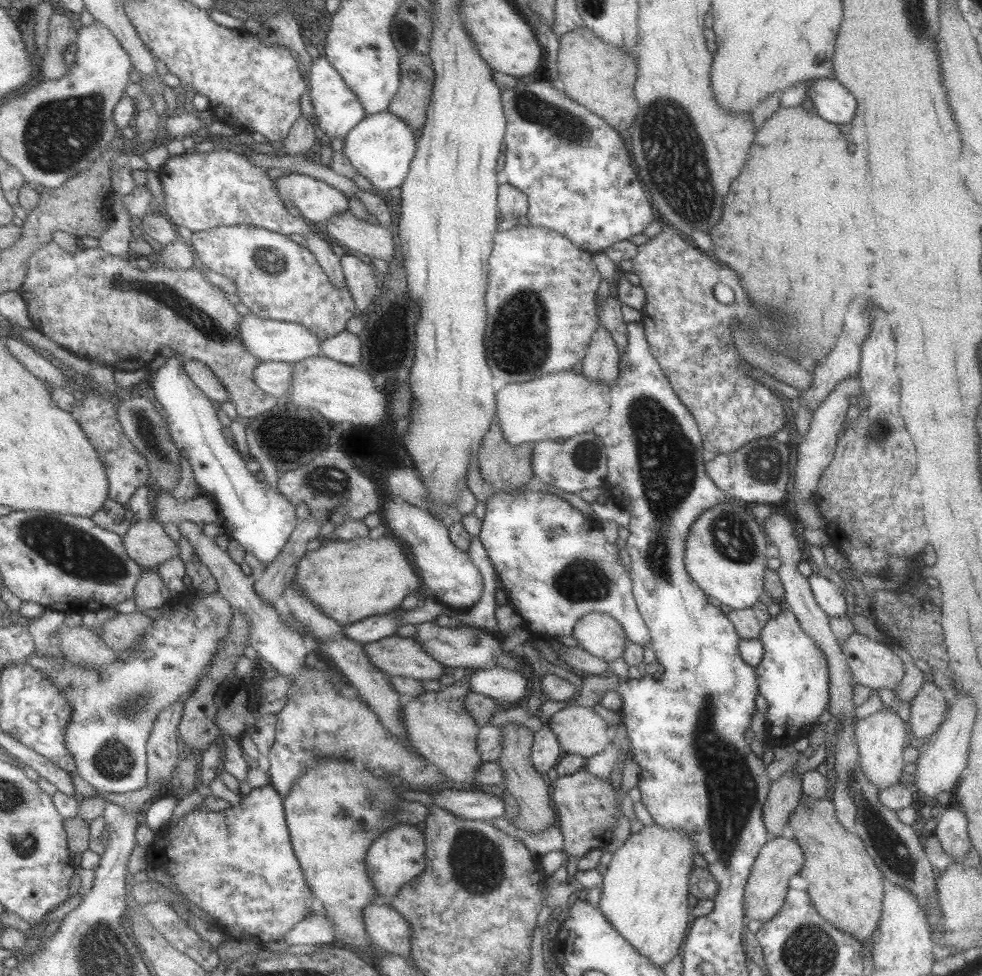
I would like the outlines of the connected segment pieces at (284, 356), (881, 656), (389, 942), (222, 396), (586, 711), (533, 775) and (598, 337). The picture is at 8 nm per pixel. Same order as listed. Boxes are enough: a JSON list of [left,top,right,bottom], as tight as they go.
[[238,314,323,363],[840,632,904,691],[363,903,412,959],[184,359,230,402],[547,703,610,759],[496,724,558,834],[582,325,620,387]]

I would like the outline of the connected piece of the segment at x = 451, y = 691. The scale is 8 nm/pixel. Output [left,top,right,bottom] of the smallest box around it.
[403,678,485,782]

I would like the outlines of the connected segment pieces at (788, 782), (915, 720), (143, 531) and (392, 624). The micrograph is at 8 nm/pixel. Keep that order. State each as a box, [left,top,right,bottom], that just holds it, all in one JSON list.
[[761,764,803,838],[907,679,948,739],[122,519,179,569],[344,610,399,643]]

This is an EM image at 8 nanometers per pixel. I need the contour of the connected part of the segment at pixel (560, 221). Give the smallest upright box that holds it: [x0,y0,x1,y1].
[502,81,658,255]

